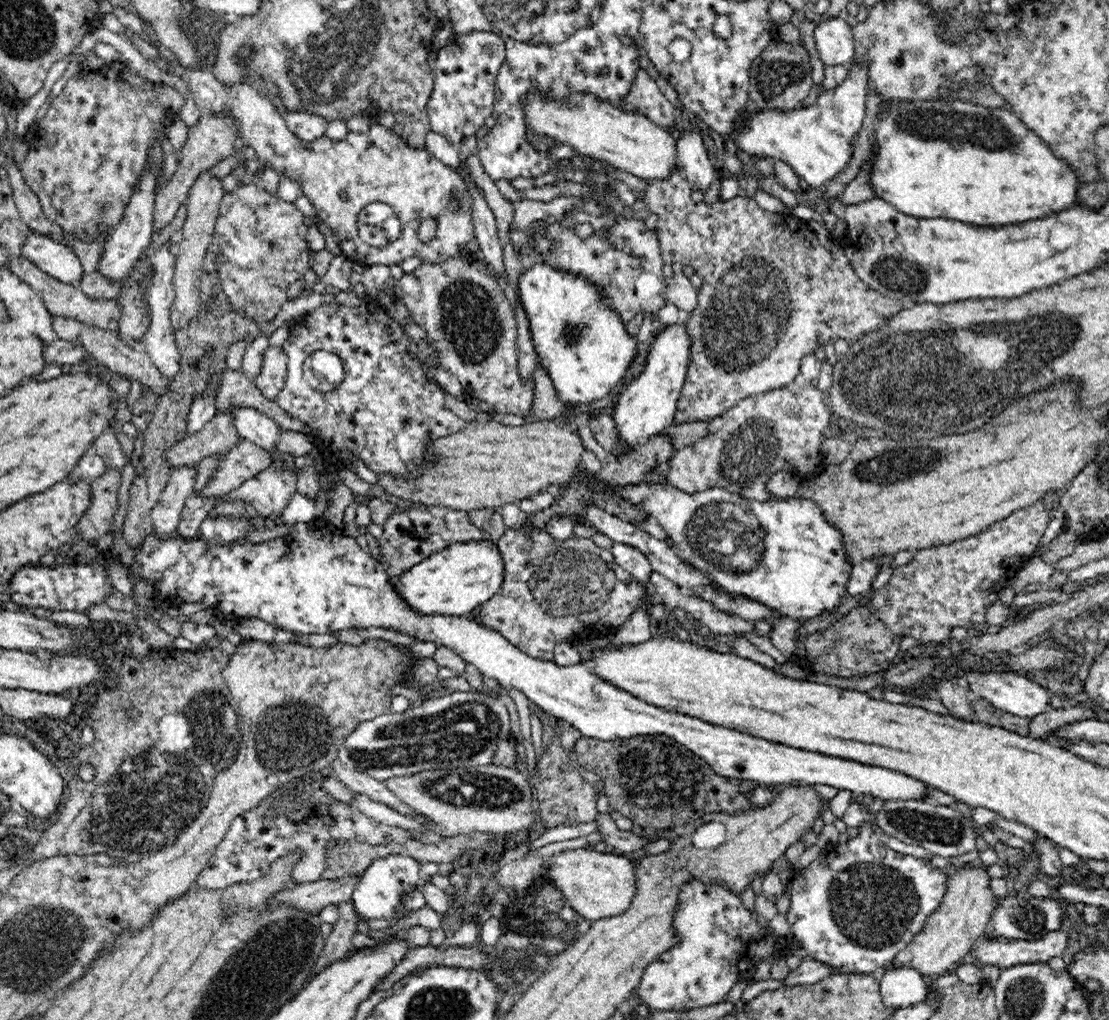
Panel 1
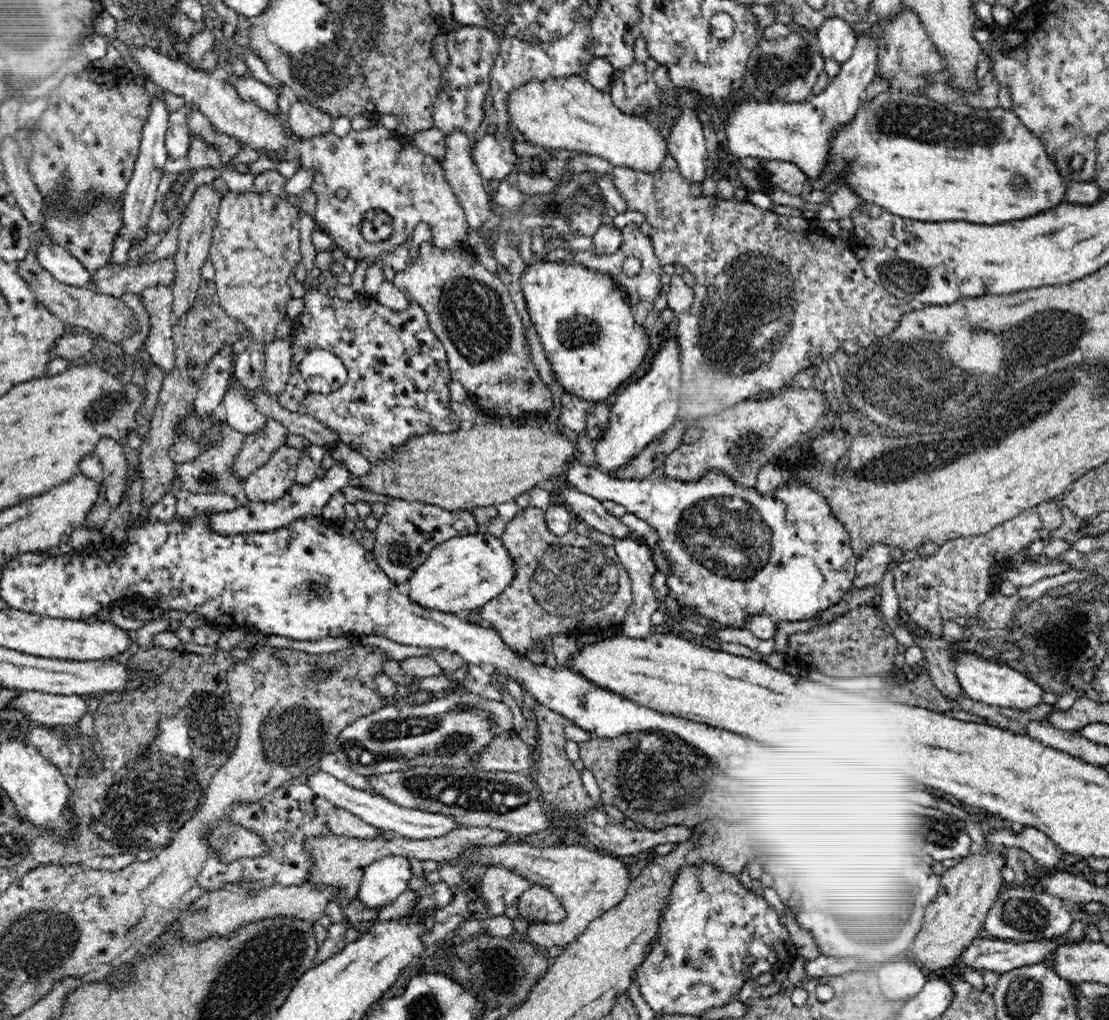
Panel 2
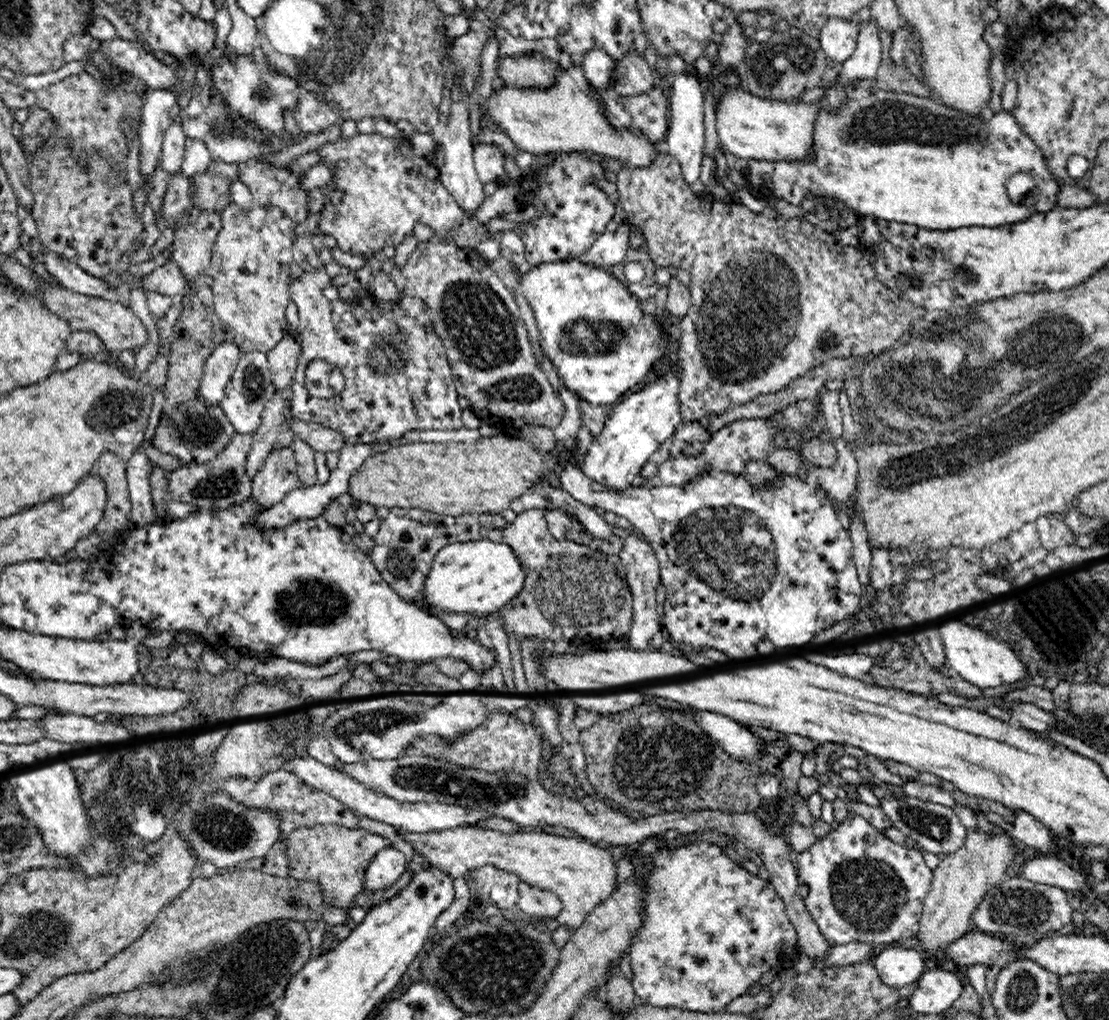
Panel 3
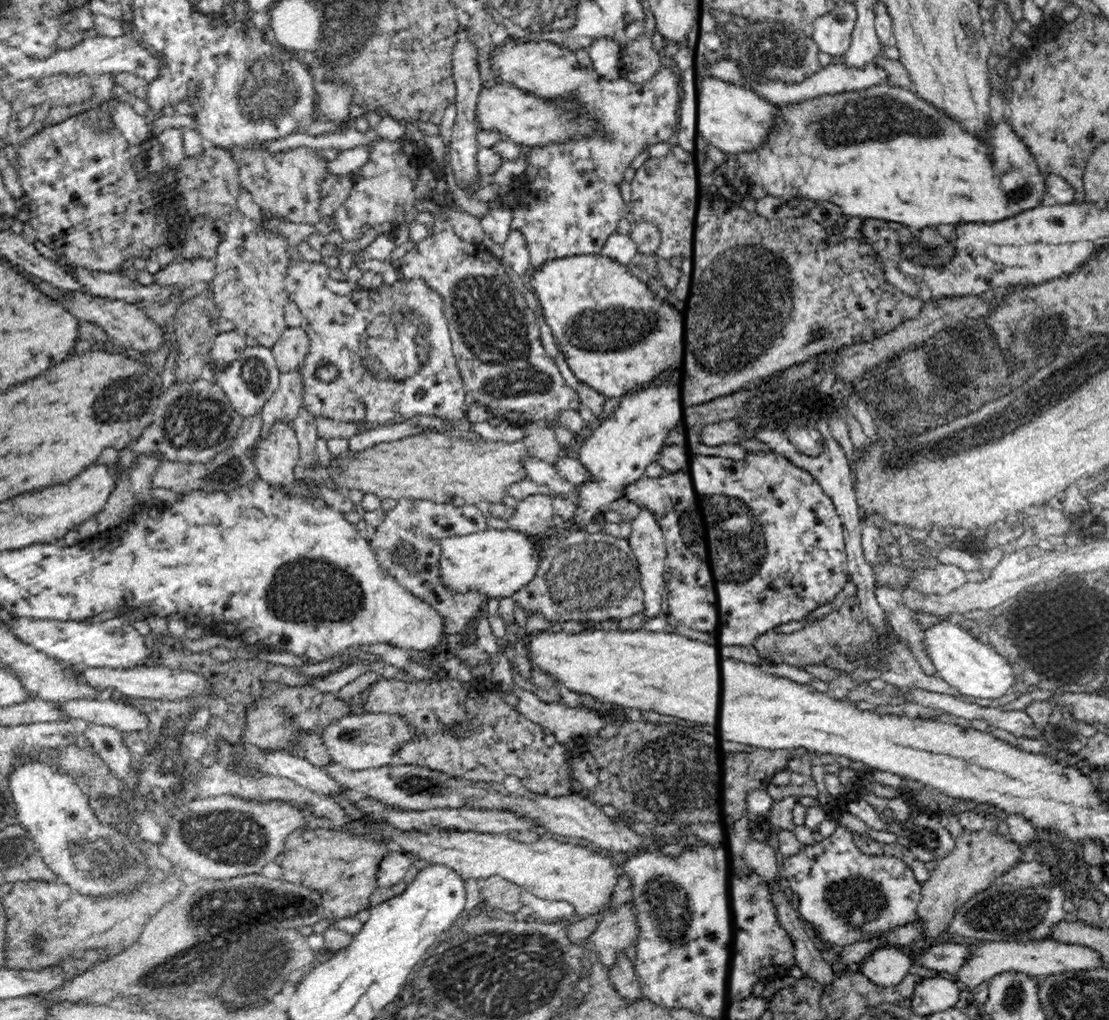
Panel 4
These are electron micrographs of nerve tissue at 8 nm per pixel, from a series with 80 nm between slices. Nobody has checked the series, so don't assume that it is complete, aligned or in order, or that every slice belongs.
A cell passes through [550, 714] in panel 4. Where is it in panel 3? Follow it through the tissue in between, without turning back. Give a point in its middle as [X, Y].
[384, 729]

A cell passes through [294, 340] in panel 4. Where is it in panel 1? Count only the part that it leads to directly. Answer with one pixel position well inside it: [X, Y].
[271, 378]

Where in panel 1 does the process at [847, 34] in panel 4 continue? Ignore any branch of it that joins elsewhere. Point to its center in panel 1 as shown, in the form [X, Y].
[835, 41]

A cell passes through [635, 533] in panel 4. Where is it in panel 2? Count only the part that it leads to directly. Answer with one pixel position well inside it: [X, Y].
[637, 559]

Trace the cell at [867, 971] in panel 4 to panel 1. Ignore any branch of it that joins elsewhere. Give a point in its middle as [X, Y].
[900, 988]

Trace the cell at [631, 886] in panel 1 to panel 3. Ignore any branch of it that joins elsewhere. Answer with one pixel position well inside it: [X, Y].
[583, 876]

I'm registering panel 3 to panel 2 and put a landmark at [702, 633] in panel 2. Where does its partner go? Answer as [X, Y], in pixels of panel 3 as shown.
[706, 654]

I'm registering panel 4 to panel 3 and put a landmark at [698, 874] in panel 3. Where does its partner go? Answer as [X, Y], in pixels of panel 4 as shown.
[715, 883]

